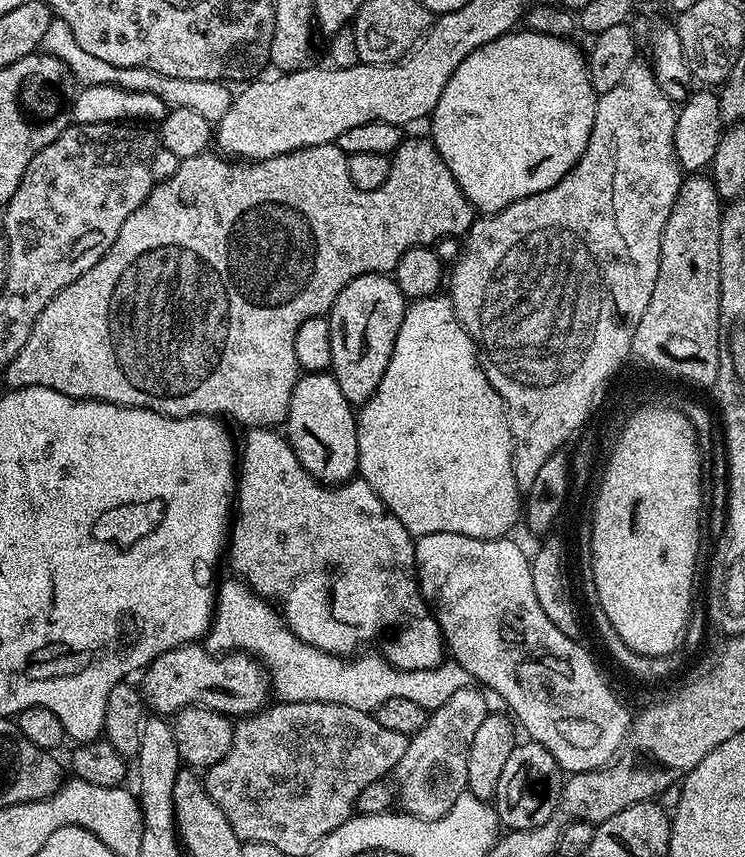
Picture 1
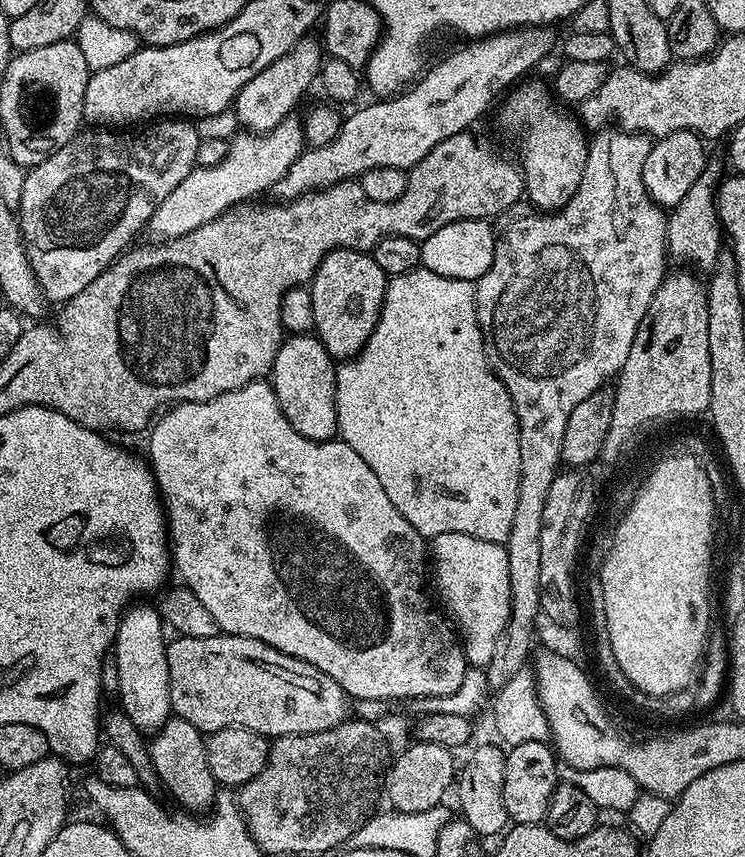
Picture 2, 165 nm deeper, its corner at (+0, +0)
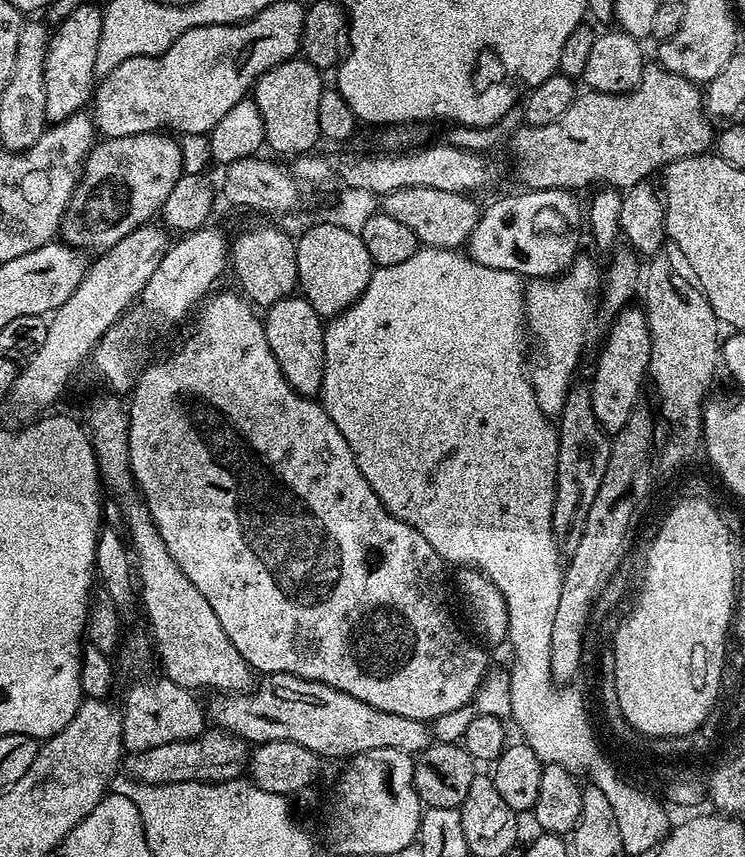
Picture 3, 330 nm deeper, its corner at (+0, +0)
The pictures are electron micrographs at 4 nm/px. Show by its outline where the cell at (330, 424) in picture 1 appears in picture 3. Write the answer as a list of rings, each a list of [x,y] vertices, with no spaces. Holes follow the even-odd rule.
[[[299,294],[287,296],[282,302],[276,302],[263,313],[266,342],[278,358],[278,366],[298,394],[309,398],[320,395],[324,377],[324,330],[325,321],[310,306],[310,302]]]

